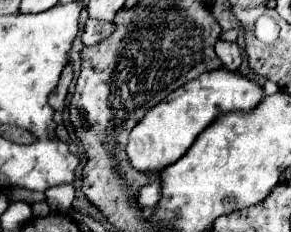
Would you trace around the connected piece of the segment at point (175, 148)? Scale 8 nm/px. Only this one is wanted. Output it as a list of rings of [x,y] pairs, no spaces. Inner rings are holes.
[[[217,69],[211,71],[209,75],[201,75],[201,79],[193,79],[193,83],[185,83],[181,91],[173,91],[165,103],[157,103],[153,111],[147,111],[147,115],[133,127],[129,135],[129,145],[127,145],[127,155],[131,159],[131,165],[137,171],[143,173],[155,173],[157,177],[141,189],[139,203],[143,209],[153,209],[157,207],[161,199],[161,171],[181,159],[187,149],[193,145],[197,135],[207,129],[221,113],[229,111],[251,111],[257,107],[257,103],[263,99],[263,89],[249,81],[247,77],[227,71],[227,69]]]

